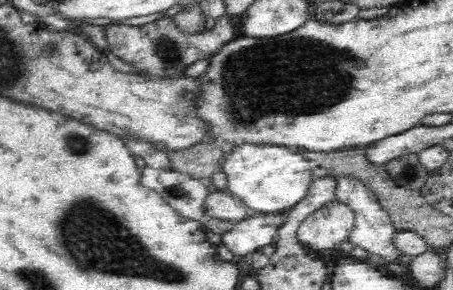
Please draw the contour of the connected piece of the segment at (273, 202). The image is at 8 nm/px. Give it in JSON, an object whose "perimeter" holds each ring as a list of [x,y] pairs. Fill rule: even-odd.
{"perimeter":[[[240,144],[222,162],[222,170],[228,174],[228,192],[242,198],[254,214],[276,214],[296,208],[308,196],[310,186],[314,184],[314,168],[314,162],[306,160],[302,154],[294,154],[282,144]]]}

